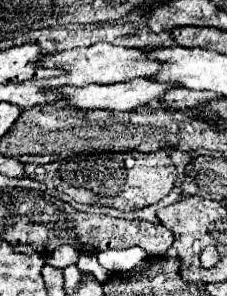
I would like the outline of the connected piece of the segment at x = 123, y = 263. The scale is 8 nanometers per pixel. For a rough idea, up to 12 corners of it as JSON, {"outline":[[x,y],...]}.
{"outline":[[139,247],[101,251],[97,259],[111,273],[129,271],[145,259]]}

